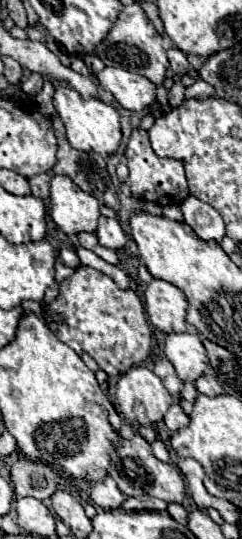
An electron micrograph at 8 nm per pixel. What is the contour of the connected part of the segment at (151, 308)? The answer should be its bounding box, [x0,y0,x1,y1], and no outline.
[144,278,188,334]

